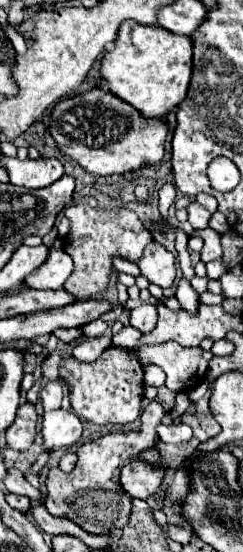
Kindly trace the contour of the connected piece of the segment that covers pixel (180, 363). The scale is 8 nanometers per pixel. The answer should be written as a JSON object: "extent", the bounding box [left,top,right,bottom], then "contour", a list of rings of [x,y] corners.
{"extent":[139,342,213,392],"contour":[[[165,342],[163,346],[145,346],[139,350],[139,360],[143,366],[155,364],[165,374],[165,386],[173,392],[189,390],[191,384],[197,386],[203,382],[207,364],[213,358],[211,352],[205,352],[203,348],[183,348],[177,346],[177,342]]]}

